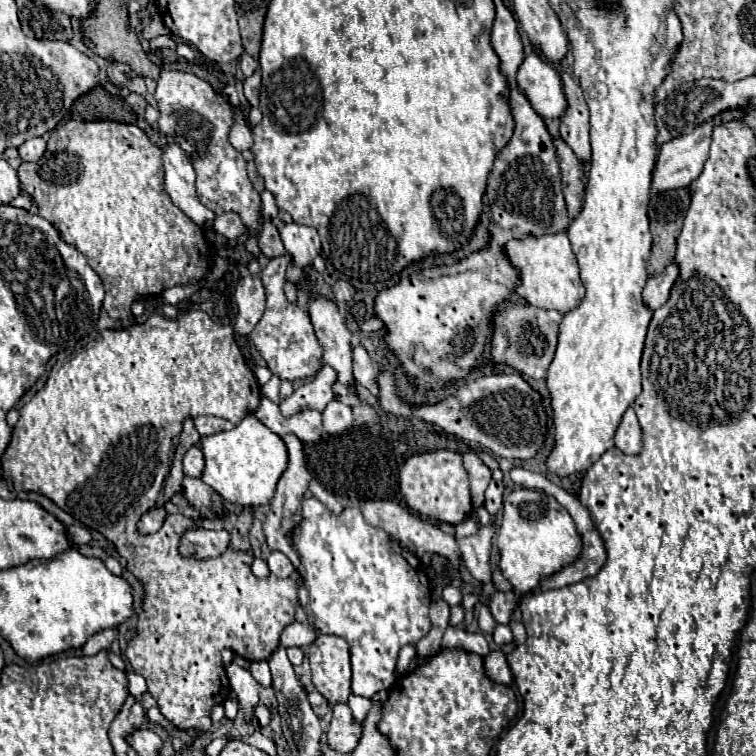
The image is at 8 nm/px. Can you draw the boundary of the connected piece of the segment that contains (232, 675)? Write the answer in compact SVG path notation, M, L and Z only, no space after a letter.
M235 664L227 666L227 676L229 676L229 682L231 682L231 688L237 692L237 698L239 698L239 704L245 712L245 720L249 722L251 716L253 716L253 708L259 700L259 682L251 676L249 670L243 670Z

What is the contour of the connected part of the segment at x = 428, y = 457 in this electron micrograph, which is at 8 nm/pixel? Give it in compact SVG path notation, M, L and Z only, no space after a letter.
M433 450L407 458L399 472L399 490L403 504L411 512L435 524L459 524L467 520L473 510L469 494L469 476L463 468L461 454L453 450Z

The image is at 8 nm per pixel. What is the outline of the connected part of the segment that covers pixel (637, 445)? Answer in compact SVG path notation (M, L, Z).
M633 408L623 414L623 420L615 434L615 446L625 454L637 454L641 450L641 428Z

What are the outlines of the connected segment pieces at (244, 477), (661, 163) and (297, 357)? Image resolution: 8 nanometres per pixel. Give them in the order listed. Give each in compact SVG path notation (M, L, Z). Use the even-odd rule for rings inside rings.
M253 414L245 416L241 424L229 432L201 438L201 450L205 456L205 470L201 480L211 486L223 500L239 506L267 506L275 494L279 476L287 468L287 448L283 440L267 426L263 426Z
M723 112L723 116L717 116L715 120L701 124L691 134L677 136L677 138L665 142L663 146L659 146L657 162L655 162L655 170L653 170L653 180L651 180L651 190L653 192L665 192L665 190L673 190L673 188L685 188L687 184L691 184L691 180L695 180L695 176L699 176L699 172L703 170L703 164L709 156L711 128L715 124L721 124L721 122L727 122L733 118L743 118L743 116L745 116L745 112Z
M281 256L275 260L269 260L269 264L261 272L261 280L267 292L267 308L259 324L253 328L251 342L255 344L259 356L267 362L267 368L279 376L281 380L301 380L301 378L311 378L321 370L321 358L323 350L319 340L315 338L309 314L295 304L291 304L285 298L283 284L285 284L285 266L289 262L289 256Z

